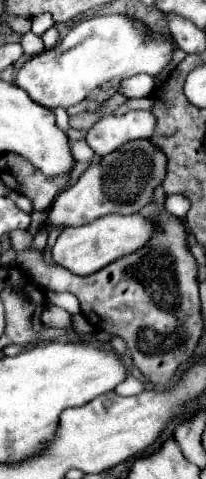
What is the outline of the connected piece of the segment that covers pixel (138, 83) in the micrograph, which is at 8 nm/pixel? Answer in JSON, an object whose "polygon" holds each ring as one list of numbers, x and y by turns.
{"polygon":[[147,74,131,76,131,78,121,82,119,92,123,96,149,96,153,92,153,78]]}

